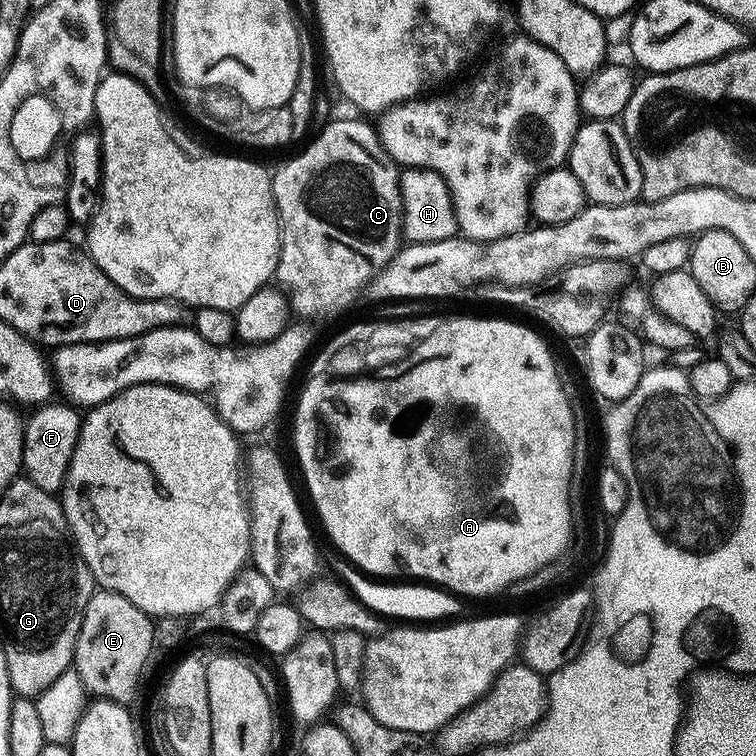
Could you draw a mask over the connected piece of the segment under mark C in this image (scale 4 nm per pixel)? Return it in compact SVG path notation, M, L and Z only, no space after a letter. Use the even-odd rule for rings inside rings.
M333 118L326 127L315 133L316 137L297 154L293 160L288 160L280 169L272 172L272 193L276 203L276 213L280 219L280 257L276 263L275 283L282 289L289 309L300 316L328 316L339 308L344 308L360 291L367 289L376 279L377 273L383 271L392 260L397 259L400 240L405 239L404 234L404 202L400 192L400 174L392 155L384 149L380 140L379 131L372 128L364 120L339 120Z

